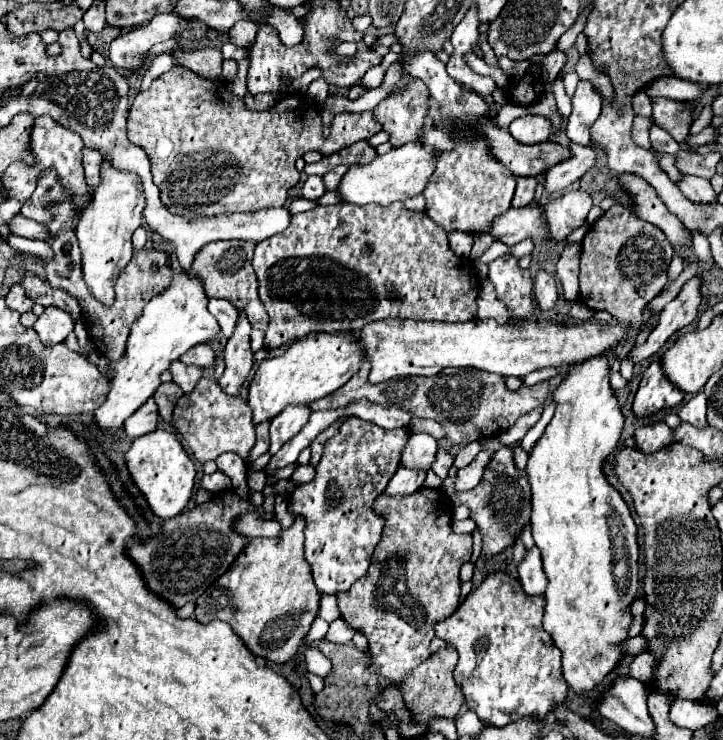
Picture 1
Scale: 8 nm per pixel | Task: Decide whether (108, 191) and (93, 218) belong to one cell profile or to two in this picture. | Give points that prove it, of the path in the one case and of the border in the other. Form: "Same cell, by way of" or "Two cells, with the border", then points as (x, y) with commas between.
Same cell, by way of (101, 205)

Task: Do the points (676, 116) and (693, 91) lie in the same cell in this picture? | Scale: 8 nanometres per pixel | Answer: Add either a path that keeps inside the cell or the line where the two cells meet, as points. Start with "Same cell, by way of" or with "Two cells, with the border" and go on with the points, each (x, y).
Two cells, with the border (651, 99), (656, 97), (665, 97), (683, 103)

